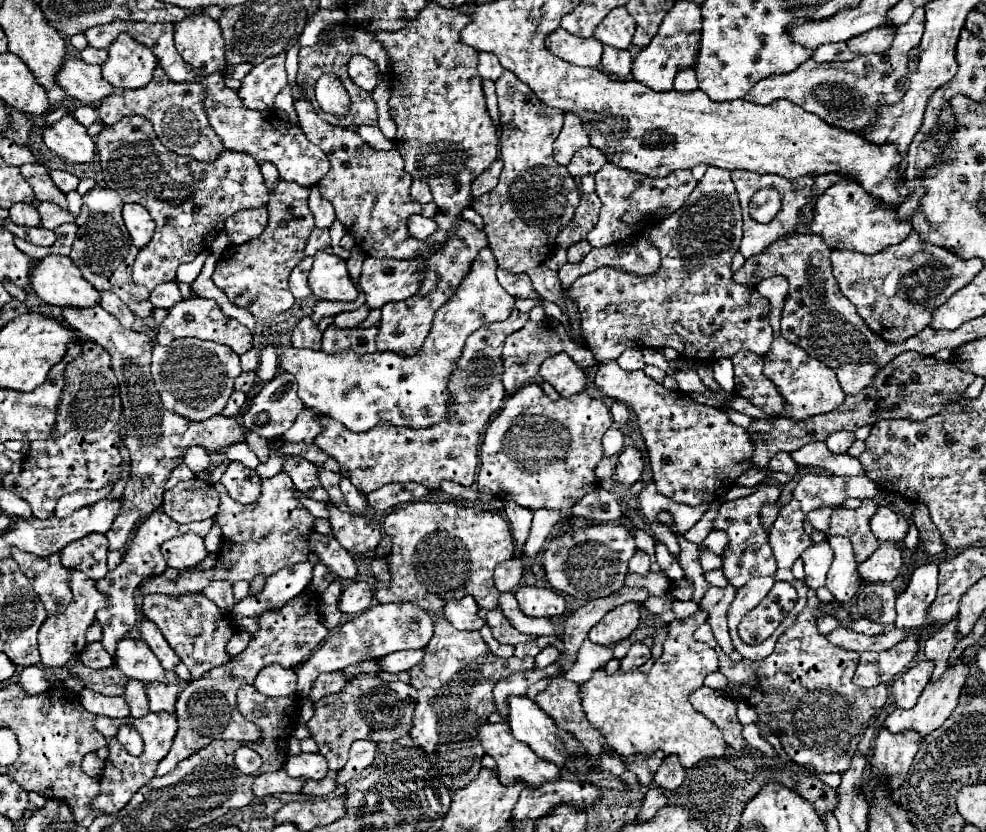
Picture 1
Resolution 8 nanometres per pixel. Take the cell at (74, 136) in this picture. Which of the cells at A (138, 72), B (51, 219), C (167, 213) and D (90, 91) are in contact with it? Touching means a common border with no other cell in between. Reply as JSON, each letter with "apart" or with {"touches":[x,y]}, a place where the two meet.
{"A":"apart","B":"apart","C":{"touches":[95,147]},"D":"apart"}

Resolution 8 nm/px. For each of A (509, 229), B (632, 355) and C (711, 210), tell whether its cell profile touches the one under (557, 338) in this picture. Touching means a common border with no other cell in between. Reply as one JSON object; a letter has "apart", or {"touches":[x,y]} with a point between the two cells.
{"A":"apart","B":"apart","C":{"touches":[591,353]}}

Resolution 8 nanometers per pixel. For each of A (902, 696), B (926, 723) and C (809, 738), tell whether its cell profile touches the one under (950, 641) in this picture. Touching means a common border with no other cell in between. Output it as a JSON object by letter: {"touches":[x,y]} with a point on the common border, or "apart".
{"A":{"touches":[933,668]},"B":{"touches":[940,676]},"C":"apart"}

